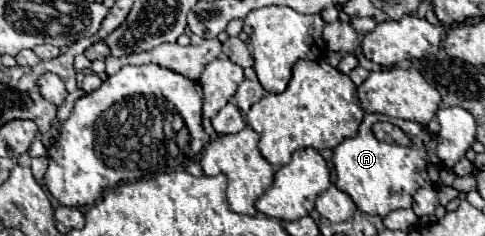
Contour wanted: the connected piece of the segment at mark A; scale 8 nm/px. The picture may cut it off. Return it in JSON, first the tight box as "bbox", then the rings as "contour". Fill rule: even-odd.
{"bbox":[331,113,441,217],"contour":[[[379,113],[365,115],[357,137],[345,139],[341,145],[337,145],[333,149],[331,161],[335,167],[337,189],[347,193],[363,213],[379,217],[387,217],[391,211],[401,207],[411,207],[411,199],[417,189],[435,187],[439,183],[441,169],[439,159],[435,155],[435,135],[431,135],[427,127],[411,121],[397,121]],[[379,121],[391,123],[399,127],[403,133],[409,133],[409,145],[379,141],[373,133],[373,125]]]}

